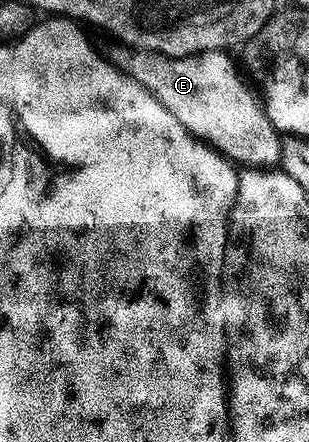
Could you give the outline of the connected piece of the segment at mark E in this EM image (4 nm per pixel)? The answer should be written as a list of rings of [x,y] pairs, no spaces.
[[[146,49],[119,50],[112,57],[113,63],[164,103],[193,137],[242,167],[274,167],[281,162],[282,137],[278,128],[268,119],[263,102],[250,91],[251,86],[244,80],[236,61],[234,66],[229,52],[213,49],[190,57],[165,57]]]

